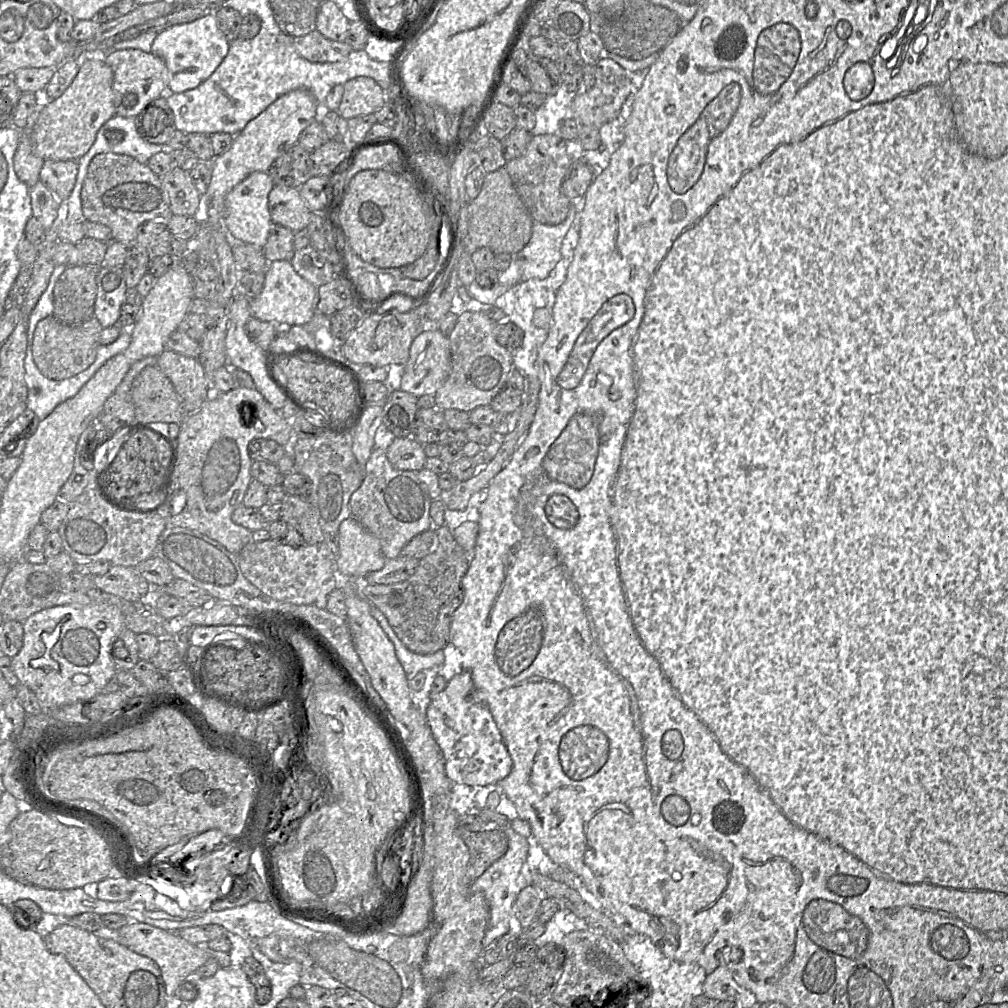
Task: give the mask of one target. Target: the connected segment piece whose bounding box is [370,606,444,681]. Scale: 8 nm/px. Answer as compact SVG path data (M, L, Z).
M370 606L371 615L377 620L387 637L393 643L397 658L411 681L422 670L438 669L444 662L444 650L432 655L419 655L408 650L392 630L386 617L375 606Z

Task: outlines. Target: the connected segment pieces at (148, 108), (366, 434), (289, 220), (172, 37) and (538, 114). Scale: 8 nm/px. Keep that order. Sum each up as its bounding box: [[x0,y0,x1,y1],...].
[[134,95,176,145],[352,405,384,465],[268,185,311,232],[151,12,230,93],[532,85,576,135]]

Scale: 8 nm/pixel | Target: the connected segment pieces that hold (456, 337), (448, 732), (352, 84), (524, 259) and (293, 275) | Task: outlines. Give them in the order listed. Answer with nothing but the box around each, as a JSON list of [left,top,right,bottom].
[[434,312,512,412],[426,670,512,786],[337,76,387,120],[516,201,576,281],[249,260,317,327]]

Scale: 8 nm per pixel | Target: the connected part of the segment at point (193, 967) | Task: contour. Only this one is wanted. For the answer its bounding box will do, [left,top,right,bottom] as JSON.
[109,921,230,1001]

